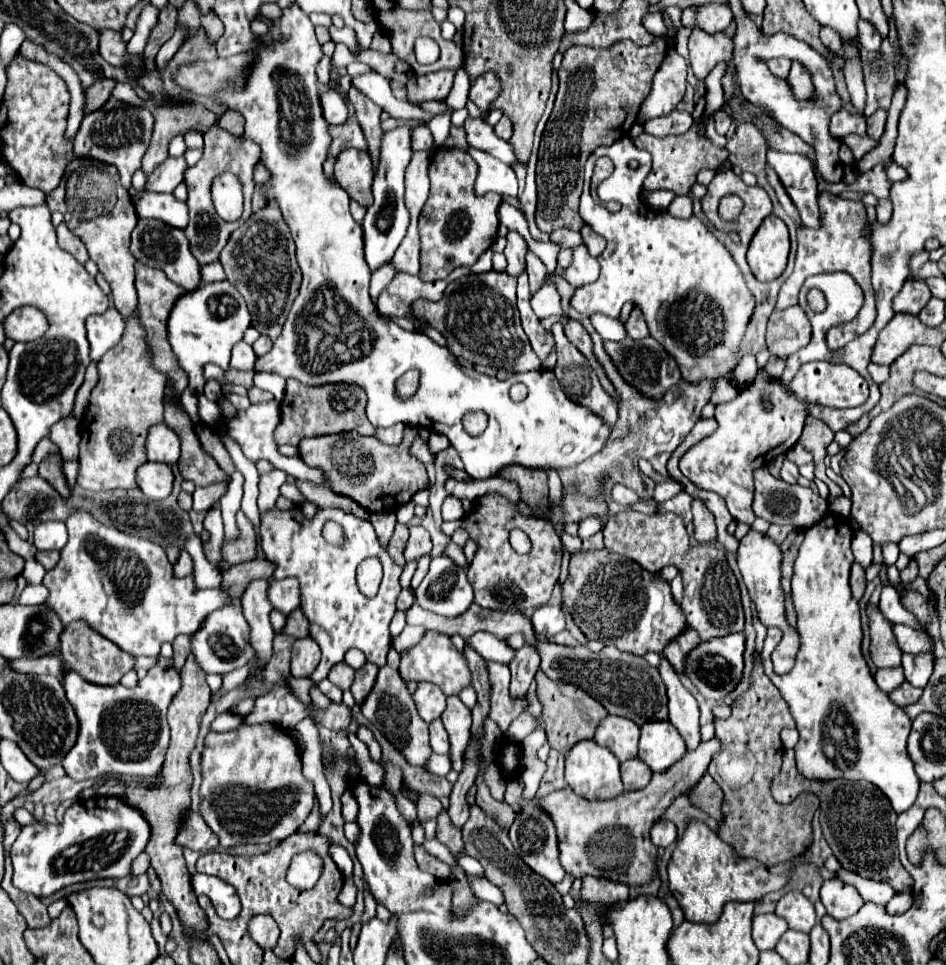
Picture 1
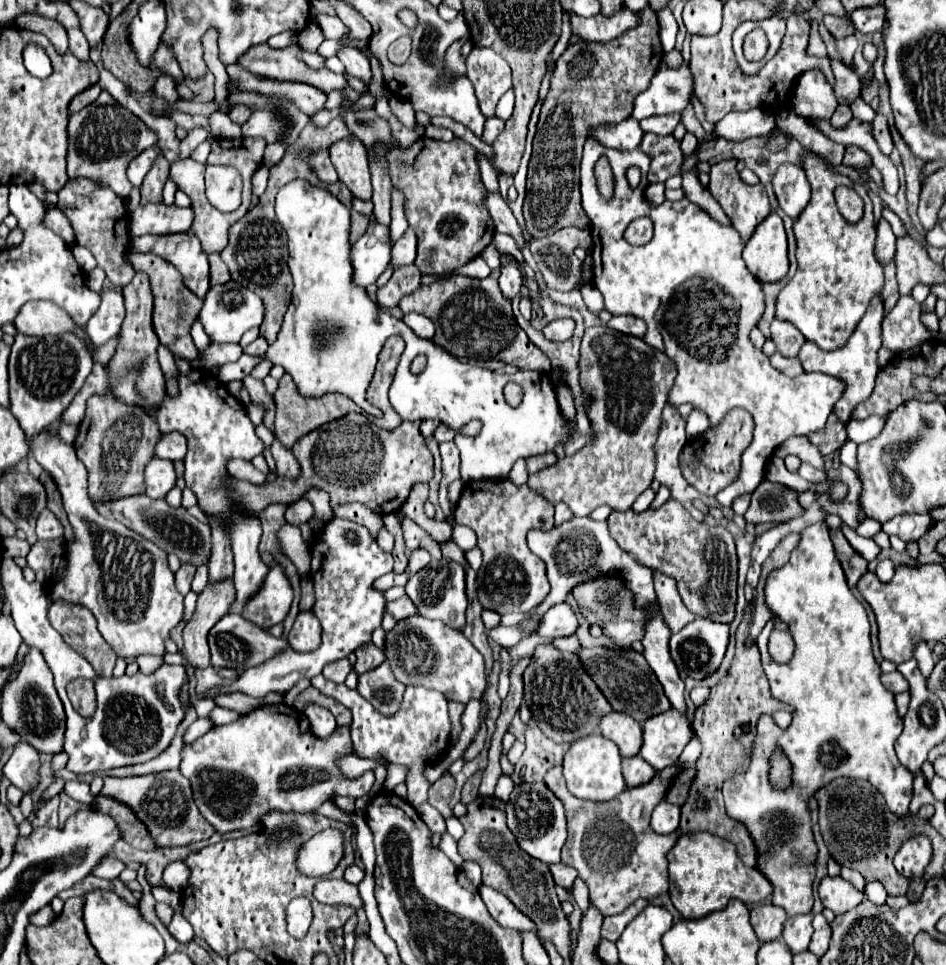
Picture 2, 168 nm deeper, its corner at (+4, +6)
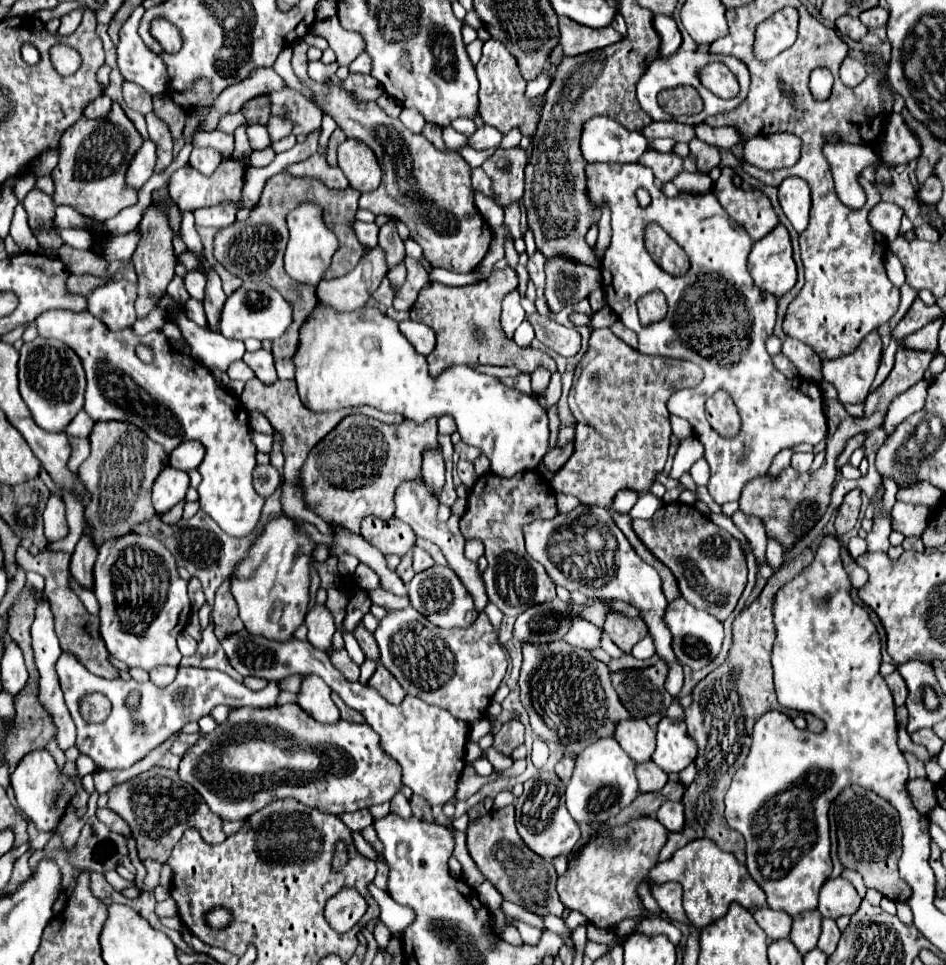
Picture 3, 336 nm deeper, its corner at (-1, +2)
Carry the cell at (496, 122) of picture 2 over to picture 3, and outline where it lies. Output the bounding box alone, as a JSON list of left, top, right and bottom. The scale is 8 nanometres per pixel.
[469,126,503,150]

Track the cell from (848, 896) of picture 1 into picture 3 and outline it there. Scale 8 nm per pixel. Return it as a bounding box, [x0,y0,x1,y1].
[819,878,861,918]

